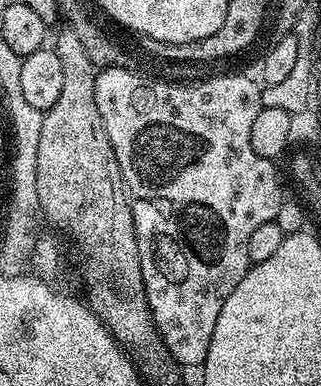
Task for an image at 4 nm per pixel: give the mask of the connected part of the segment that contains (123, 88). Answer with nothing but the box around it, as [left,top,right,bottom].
[96,64,284,368]

